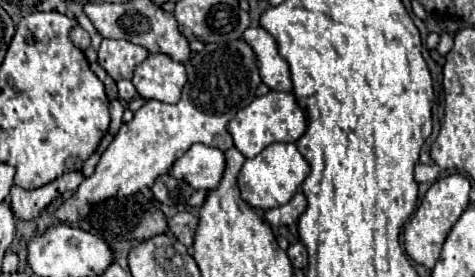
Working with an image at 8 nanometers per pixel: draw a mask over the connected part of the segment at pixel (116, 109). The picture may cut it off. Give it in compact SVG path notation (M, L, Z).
M112 100L110 102L110 116L112 116L112 126L110 126L110 134L116 134L118 128L122 126L122 112L124 112L124 106L120 100Z

